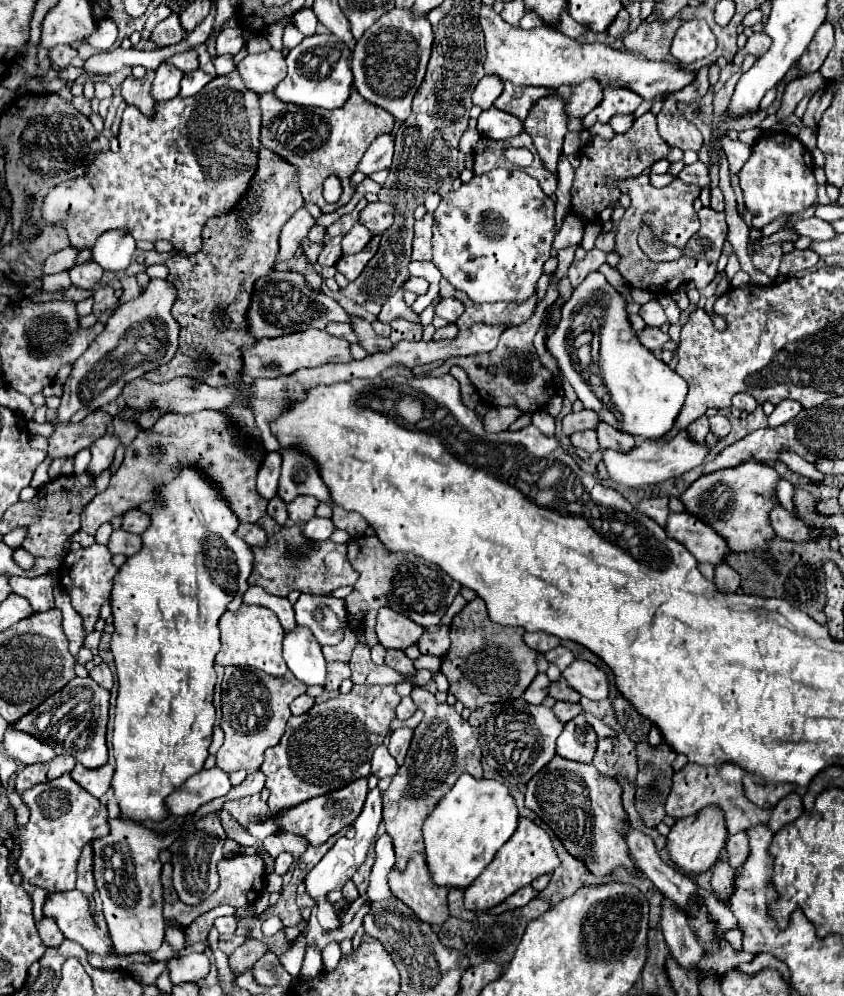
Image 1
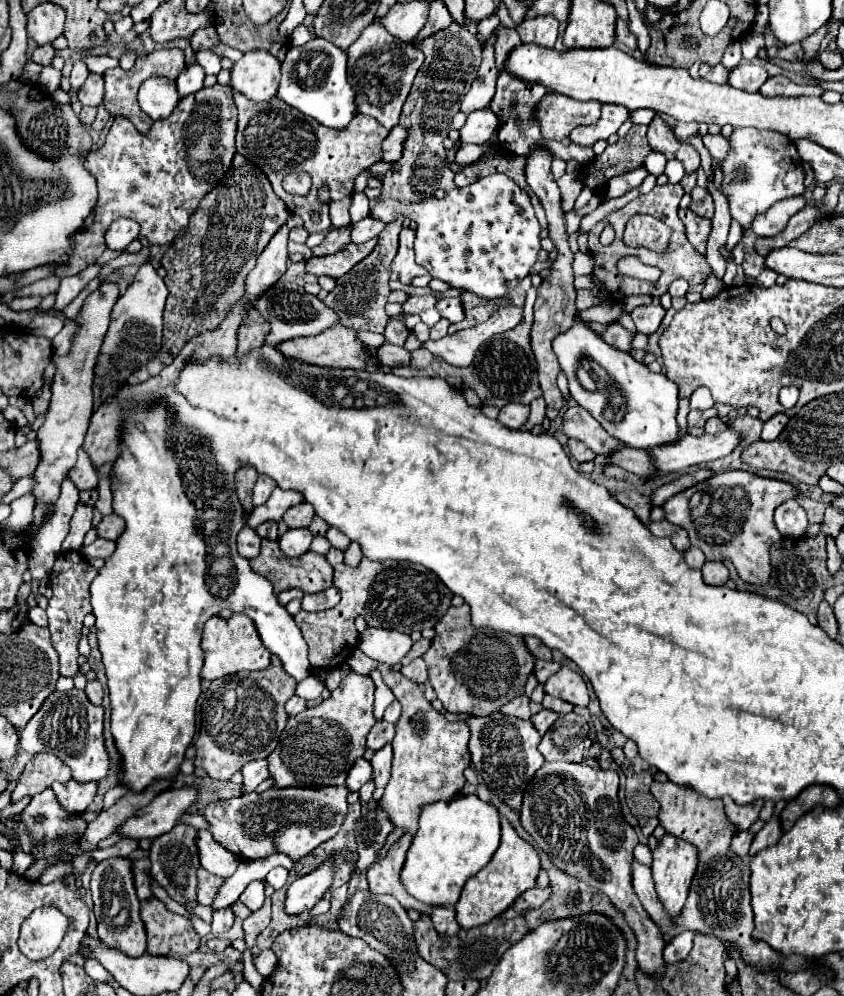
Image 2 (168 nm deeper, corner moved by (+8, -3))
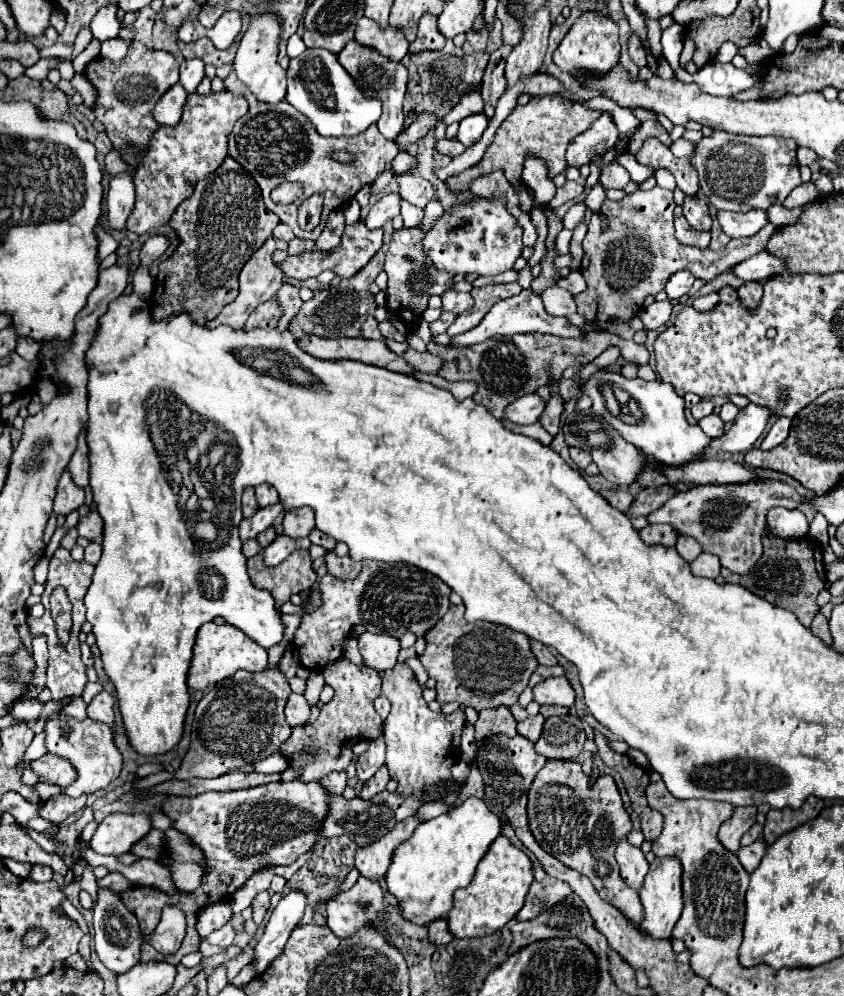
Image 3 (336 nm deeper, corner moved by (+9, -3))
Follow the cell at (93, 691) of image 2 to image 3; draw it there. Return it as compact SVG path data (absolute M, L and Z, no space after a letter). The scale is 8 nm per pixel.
M106 691L98 693L94 697L94 701L88 705L88 717L108 725L114 733L114 699L112 699L112 695Z

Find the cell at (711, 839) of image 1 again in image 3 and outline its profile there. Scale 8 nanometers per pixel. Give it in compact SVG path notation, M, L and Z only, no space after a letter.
M660 857L650 865L648 875L644 877L644 885L638 891L642 907L644 907L644 915L638 923L640 931L650 935L652 939L670 939L672 937L672 929L682 913L682 881L680 881L680 873L682 867L678 863L678 859L672 857Z

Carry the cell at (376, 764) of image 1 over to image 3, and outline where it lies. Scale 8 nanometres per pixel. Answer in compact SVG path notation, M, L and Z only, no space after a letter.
M334 771L328 777L320 779L320 785L326 787L326 791L330 795L342 795L344 787L346 787L346 771Z

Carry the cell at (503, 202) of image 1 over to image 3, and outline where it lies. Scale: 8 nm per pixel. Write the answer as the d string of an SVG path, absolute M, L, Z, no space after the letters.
M478 199L452 207L452 211L444 211L436 225L424 235L424 253L434 261L438 271L448 271L452 275L504 273L512 269L522 247L522 227L506 211L504 199Z

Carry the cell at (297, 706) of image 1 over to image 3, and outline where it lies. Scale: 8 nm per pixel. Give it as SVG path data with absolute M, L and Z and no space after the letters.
M292 693L288 697L288 703L286 703L286 721L290 727L298 727L298 725L306 725L308 723L308 717L310 717L310 705L308 701L304 699L304 695L296 695Z

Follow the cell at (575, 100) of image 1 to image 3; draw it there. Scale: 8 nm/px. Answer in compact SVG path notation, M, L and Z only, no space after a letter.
M532 97L528 105L516 105L514 111L504 119L504 123L500 125L500 129L494 135L492 145L486 149L482 161L470 169L466 169L464 173L450 177L446 181L446 187L452 193L462 193L462 191L470 191L470 183L472 179L478 179L480 175L488 175L492 171L502 171L504 177L512 183L512 187L518 193L518 201L520 201L520 209L522 211L530 211L532 209L532 191L524 185L524 181L520 179L520 171L524 169L524 159L528 155L540 155L540 159L544 159L544 163L548 163L548 177L556 177L558 173L562 173L566 169L566 147L568 143L584 133L598 117L602 115L602 111L592 111L582 107L580 103L572 103L560 97Z

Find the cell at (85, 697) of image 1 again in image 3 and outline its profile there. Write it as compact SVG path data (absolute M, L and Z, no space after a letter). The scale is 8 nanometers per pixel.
M58 713L46 723L46 747L50 753L56 753L64 759L68 759L80 777L80 783L72 783L65 789L57 789L57 785L39 782L34 788L41 800L46 801L50 797L64 793L68 797L80 797L80 795L90 795L100 789L106 789L122 769L122 755L114 745L112 733L104 723L96 723L92 719L84 719L82 723L76 719L60 719Z

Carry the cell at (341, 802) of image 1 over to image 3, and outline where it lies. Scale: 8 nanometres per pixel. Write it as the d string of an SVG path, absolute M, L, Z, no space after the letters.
M278 781L268 783L264 787L252 787L252 789L240 789L240 791L228 791L228 793L202 793L196 797L166 797L164 799L164 813L172 819L172 829L188 835L192 839L192 845L200 847L204 861L200 863L204 869L204 879L200 887L192 893L176 889L172 895L158 889L158 887L146 887L136 885L124 893L120 893L120 899L124 905L136 915L140 923L140 931L144 937L148 937L158 921L160 911L168 903L178 903L180 909L184 909L188 927L186 937L182 941L182 947L174 955L160 955L148 941L142 943L142 961L168 961L172 965L178 965L180 959L186 953L194 953L200 947L198 933L194 929L194 921L198 913L204 907L210 907L214 903L226 903L234 897L234 893L244 887L244 883L252 877L254 871L274 865L292 865L302 853L314 847L318 839L318 829L328 813L328 793L320 783L308 783L308 781Z

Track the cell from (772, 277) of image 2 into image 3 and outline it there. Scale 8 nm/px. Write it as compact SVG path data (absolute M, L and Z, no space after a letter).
M756 281L744 283L738 289L738 301L742 303L742 307L748 307L750 311L756 311L756 307L760 305L760 299L762 299L762 285Z

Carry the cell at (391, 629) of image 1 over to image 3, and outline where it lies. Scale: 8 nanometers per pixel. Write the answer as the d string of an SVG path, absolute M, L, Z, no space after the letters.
M362 633L358 637L358 649L360 649L360 655L364 657L364 665L382 673L396 665L400 643L398 639L384 633L382 635Z

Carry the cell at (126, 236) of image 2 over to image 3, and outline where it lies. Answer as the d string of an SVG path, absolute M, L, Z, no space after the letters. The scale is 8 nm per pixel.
M118 173L110 181L108 189L108 227L122 229L132 209L134 209L132 173Z

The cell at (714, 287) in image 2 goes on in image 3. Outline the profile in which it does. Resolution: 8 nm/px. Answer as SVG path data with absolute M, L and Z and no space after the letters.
M710 293L710 295L704 295L704 297L696 297L692 307L696 311L710 311L718 305L718 293Z

